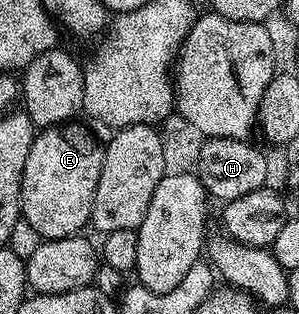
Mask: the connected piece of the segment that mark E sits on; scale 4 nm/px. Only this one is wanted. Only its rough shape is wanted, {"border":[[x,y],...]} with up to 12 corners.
{"border":[[80,121],[34,137],[21,217],[42,239],[91,222],[105,148]]}

